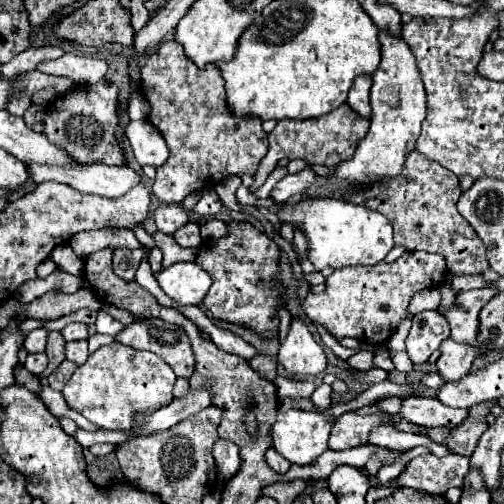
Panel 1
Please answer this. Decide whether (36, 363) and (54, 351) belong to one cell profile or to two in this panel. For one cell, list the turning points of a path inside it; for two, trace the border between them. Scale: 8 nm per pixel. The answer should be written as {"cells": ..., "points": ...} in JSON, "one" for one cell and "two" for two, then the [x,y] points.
{"cells":"two","points":[[41,376],[48,366],[48,358],[44,352]]}

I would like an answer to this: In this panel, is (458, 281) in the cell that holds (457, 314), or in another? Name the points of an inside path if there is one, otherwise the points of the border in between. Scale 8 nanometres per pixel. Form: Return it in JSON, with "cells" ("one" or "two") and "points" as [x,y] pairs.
{"cells":"two","points":[[456,295],[459,294],[459,292],[467,292],[467,290],[480,290],[481,288],[491,287]]}

